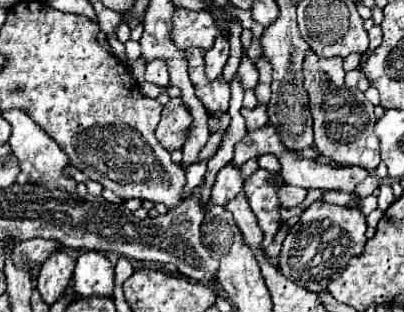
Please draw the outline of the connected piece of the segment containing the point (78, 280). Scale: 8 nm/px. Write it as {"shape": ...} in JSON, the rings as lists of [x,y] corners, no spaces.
{"shape":[[[81,252],[73,272],[73,288],[79,296],[111,296],[113,294],[113,264],[97,252]]]}

